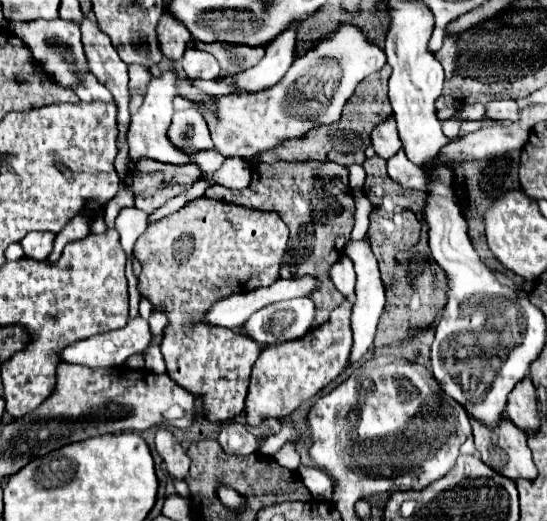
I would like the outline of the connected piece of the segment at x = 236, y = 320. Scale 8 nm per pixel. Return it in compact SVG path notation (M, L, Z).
M292 278L292 280L278 280L270 286L256 288L252 292L244 294L232 294L220 302L216 302L208 312L206 312L206 322L214 326L226 326L232 330L238 330L250 314L256 310L280 302L280 300L290 300L298 296L310 296L314 292L314 286L318 284L318 278Z

